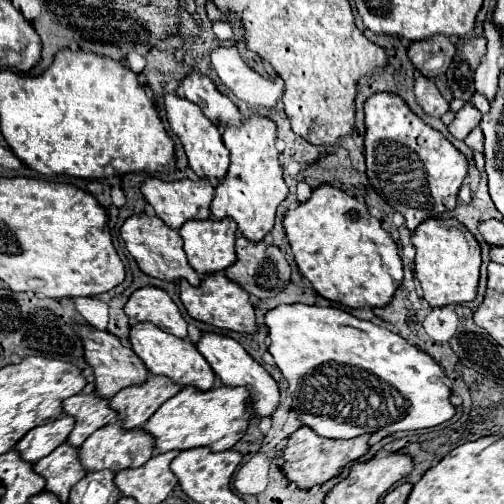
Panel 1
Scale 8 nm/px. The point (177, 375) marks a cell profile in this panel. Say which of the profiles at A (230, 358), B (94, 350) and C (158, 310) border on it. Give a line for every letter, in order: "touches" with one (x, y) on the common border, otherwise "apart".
A: touches (208, 363)
B: touches (138, 356)
C: touches (160, 328)

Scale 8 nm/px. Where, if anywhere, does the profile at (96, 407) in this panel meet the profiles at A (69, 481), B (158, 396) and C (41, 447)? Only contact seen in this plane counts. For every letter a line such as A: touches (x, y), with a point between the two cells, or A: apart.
A: touches (71, 445)
B: touches (112, 409)
C: touches (73, 425)

